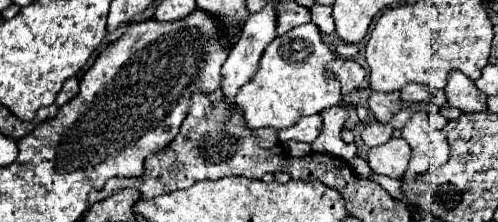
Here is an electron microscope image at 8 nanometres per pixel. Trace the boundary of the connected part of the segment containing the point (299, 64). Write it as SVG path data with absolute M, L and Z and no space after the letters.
M303 24L277 36L263 52L259 60L259 70L255 76L239 90L235 104L243 110L249 128L273 126L277 130L295 124L301 116L319 114L323 108L341 102L339 80L327 76L327 64L335 58L329 46L323 42L319 28L315 24Z

